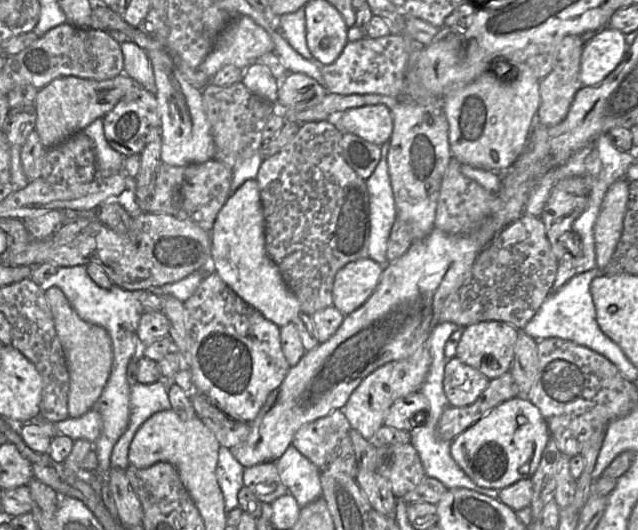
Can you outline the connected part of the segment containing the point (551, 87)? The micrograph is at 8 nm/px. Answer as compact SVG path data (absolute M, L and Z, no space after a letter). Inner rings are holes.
M568 35L558 47L557 57L552 71L540 80L541 103L537 112L537 119L541 125L555 126L567 116L576 93L583 87L580 80L580 61L583 42L579 35Z

